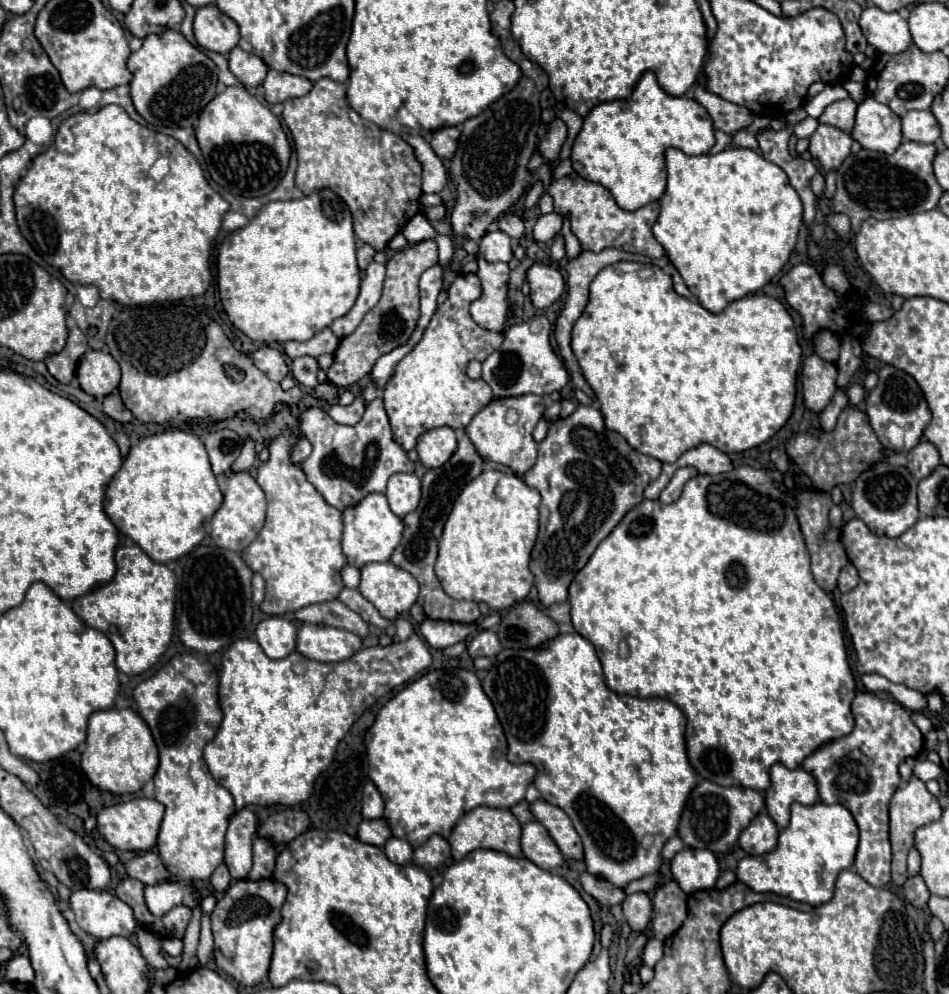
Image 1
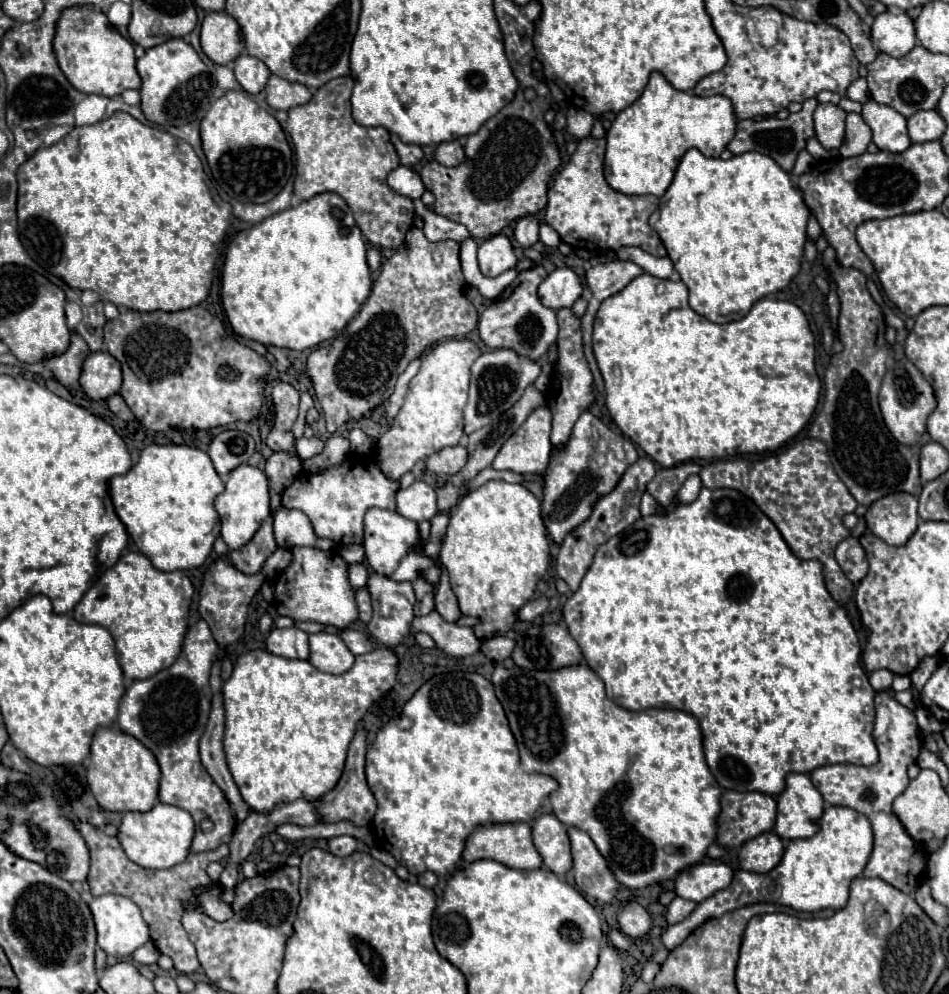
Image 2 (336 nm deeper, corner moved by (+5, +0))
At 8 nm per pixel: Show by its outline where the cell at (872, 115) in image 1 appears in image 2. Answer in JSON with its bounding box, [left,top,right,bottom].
[861,99,911,153]

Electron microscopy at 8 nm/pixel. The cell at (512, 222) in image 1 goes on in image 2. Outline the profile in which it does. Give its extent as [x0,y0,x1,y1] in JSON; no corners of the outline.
[515,215,539,247]

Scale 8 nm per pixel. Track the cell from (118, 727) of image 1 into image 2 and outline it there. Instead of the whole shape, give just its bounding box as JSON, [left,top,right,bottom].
[87,727,159,811]

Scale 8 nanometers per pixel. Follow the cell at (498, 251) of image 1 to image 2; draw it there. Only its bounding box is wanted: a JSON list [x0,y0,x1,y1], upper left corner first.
[479,235,517,277]

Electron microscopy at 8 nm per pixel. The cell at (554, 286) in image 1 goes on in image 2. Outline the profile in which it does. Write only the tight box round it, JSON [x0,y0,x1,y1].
[539,267,581,309]

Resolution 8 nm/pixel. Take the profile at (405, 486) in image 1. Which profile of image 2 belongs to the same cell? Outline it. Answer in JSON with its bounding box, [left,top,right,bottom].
[397,481,437,521]

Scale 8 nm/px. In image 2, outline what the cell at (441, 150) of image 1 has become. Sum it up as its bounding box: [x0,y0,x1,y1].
[435,141,465,167]

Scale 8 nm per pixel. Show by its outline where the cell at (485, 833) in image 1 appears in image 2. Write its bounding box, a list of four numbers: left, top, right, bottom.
[463,823,543,869]

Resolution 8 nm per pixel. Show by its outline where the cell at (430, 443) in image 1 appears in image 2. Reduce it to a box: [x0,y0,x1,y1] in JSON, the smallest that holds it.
[425,445,467,477]

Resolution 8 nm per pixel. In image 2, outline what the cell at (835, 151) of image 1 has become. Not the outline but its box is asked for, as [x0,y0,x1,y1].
[815,103,845,149]

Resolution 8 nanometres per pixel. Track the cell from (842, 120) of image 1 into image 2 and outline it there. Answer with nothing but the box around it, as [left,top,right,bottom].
[839,113,871,157]

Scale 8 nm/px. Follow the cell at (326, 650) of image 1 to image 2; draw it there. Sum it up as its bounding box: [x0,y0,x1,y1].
[309,631,355,673]

